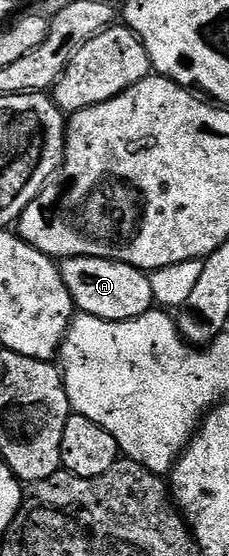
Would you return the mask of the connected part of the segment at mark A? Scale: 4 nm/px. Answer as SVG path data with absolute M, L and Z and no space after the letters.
M65 258L58 263L61 280L69 288L79 314L97 316L110 322L133 320L145 316L156 305L150 277L136 266L108 258Z

